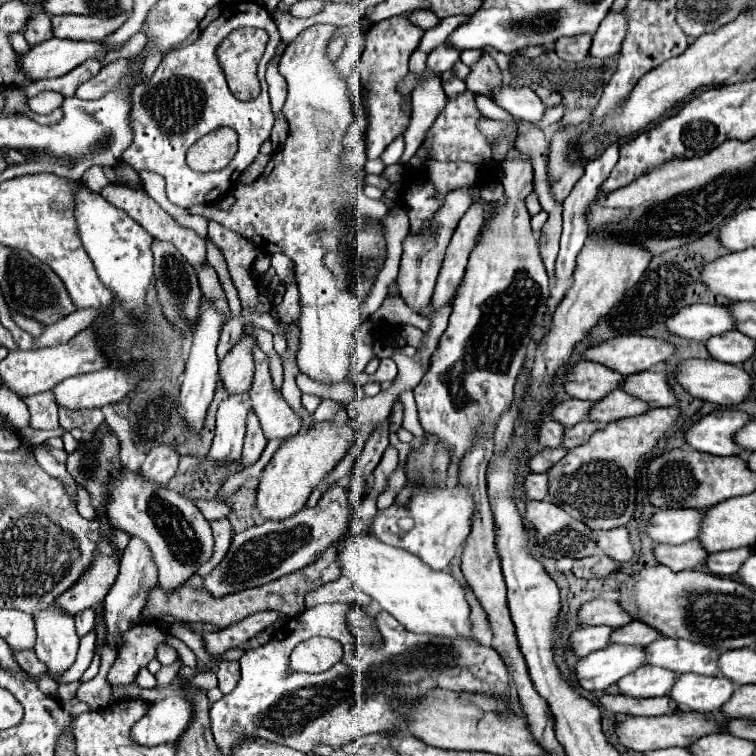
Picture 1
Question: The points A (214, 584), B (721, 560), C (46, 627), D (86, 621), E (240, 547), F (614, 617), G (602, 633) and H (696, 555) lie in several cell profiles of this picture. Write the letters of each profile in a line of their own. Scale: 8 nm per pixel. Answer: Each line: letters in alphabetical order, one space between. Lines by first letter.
A E
B
C
D
F
G
H

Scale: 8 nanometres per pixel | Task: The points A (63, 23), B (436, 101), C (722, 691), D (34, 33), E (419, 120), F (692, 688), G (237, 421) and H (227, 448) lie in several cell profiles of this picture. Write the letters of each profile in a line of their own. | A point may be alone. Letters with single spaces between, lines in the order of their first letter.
A
B E
C F
D
G H

